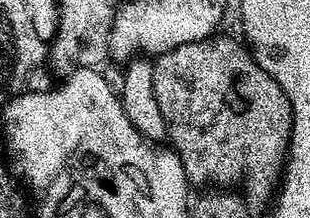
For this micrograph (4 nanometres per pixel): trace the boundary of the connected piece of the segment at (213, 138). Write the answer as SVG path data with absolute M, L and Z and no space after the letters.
M221 35L184 44L156 57L153 66L155 98L159 101L159 110L163 110L167 140L181 159L181 171L190 185L205 184L201 186L225 190L237 186L233 184L242 184L246 201L272 201L285 170L285 157L289 155L293 129L291 102L279 82L254 62L252 51L240 39Z

